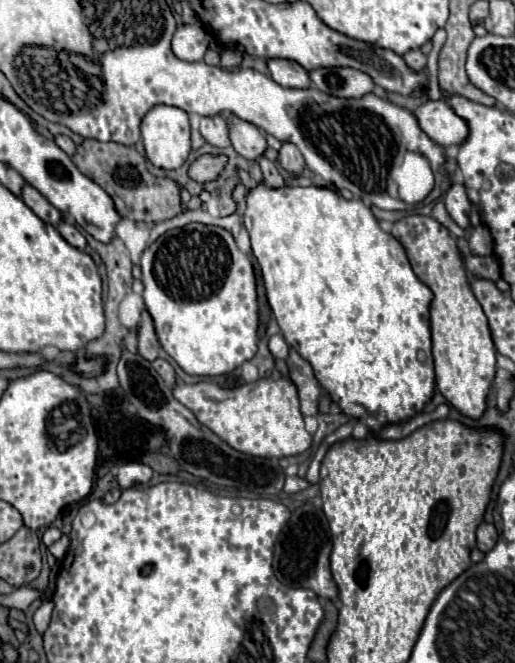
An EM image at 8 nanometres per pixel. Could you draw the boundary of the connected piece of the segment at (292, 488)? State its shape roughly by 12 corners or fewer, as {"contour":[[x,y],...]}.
{"contour":[[290,477],[285,480],[283,490],[293,494],[306,489],[306,479]]}

